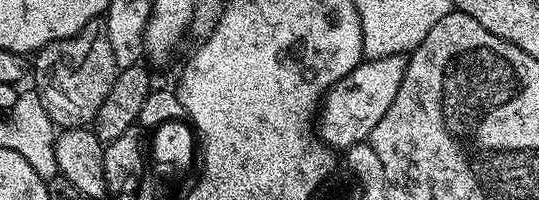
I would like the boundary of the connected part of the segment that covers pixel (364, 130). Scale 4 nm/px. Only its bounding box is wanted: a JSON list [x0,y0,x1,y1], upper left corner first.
[316,55,407,150]

